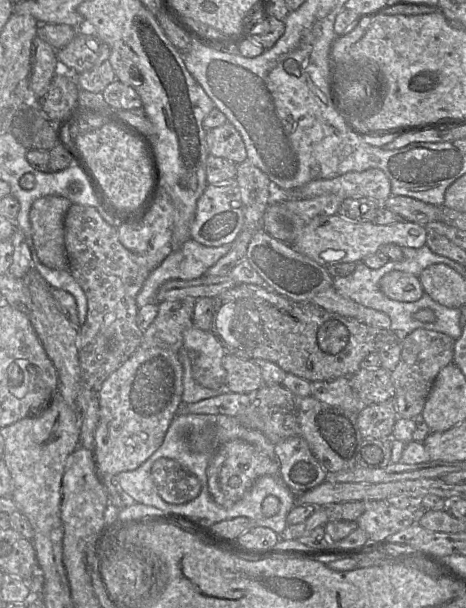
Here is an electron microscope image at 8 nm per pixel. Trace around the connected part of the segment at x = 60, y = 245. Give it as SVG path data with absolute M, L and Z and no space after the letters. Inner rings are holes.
M62 196L37 199L30 211L33 243L39 260L49 268L69 270L65 249L64 222L73 203Z

